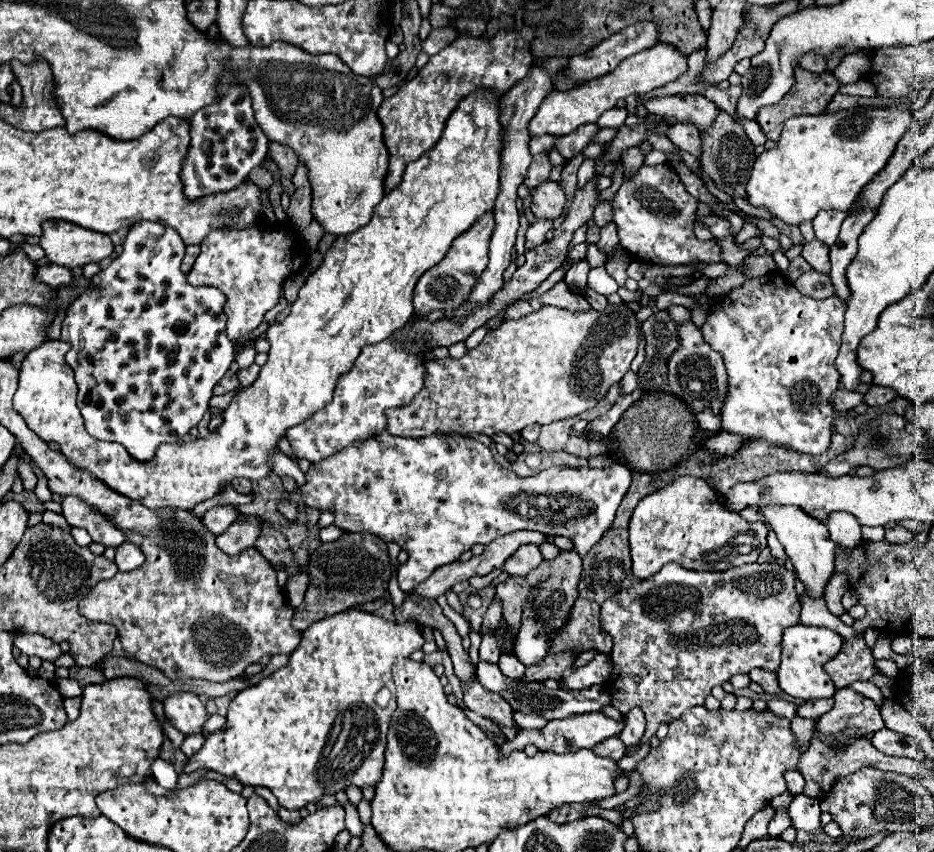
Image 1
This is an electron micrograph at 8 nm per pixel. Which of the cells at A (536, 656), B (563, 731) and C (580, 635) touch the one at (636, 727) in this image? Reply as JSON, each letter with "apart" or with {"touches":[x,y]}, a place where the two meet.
{"A":"apart","B":{"touches":[622,728]},"C":"apart"}

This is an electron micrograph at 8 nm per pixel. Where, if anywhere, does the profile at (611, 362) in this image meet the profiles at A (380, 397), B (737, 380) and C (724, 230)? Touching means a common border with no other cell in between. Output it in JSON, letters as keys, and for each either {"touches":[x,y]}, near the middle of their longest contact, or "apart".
{"A":{"touches":[412,398]},"B":"apart","C":"apart"}

